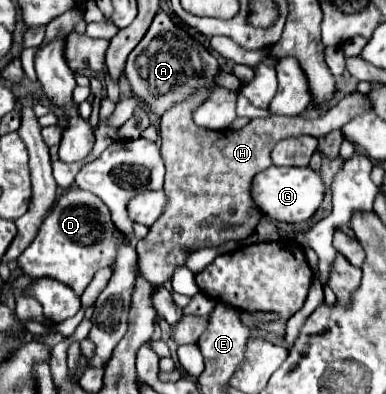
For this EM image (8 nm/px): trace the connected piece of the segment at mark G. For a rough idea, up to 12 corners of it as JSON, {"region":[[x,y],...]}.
{"region":[[271,166],[253,198],[267,218],[295,224],[321,208],[321,172]]}

